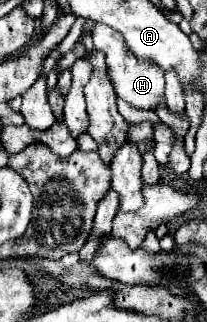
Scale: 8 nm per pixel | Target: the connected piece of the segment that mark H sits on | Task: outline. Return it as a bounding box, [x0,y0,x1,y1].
[94,25,164,111]

